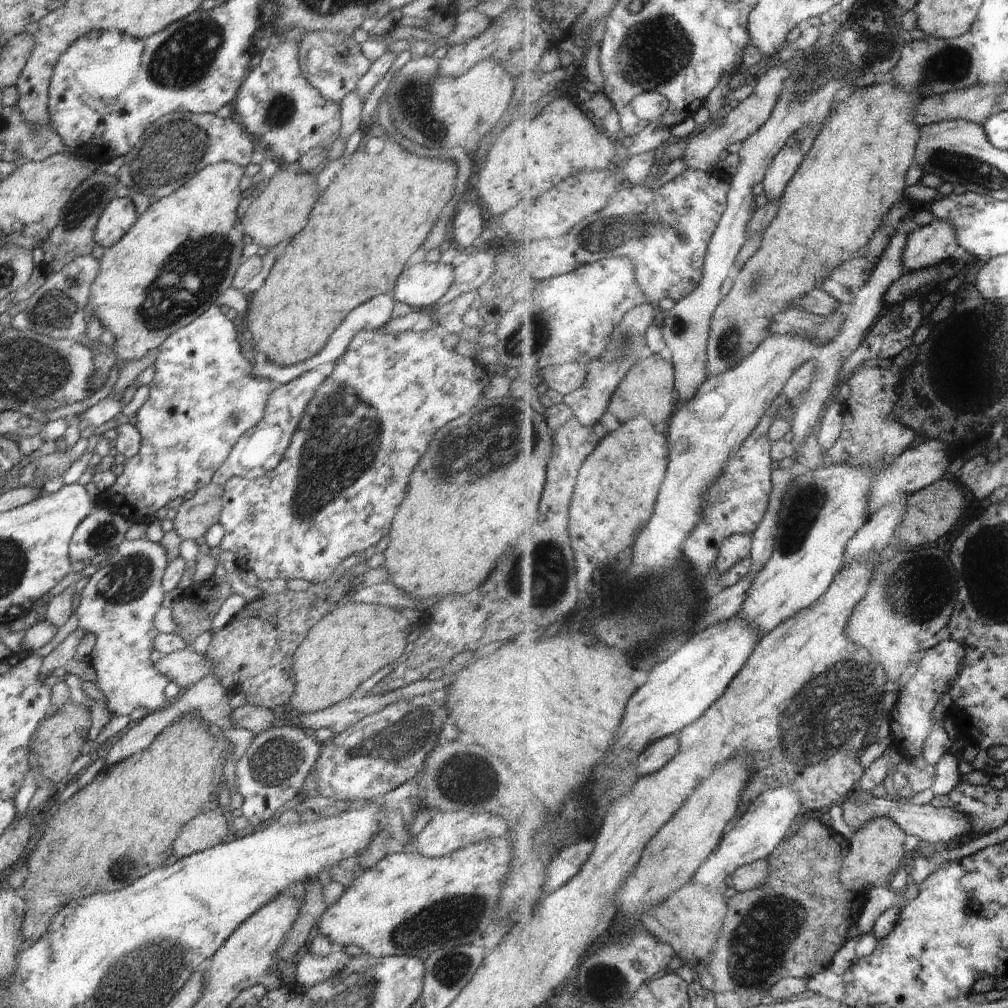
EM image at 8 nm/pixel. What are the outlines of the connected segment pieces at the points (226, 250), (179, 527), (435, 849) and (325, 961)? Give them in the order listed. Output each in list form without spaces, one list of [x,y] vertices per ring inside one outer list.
[[[236,163],[208,165],[180,188],[150,204],[143,214],[138,215],[136,224],[116,244],[105,249],[99,260],[100,272],[90,286],[90,312],[106,331],[110,330],[115,336],[112,348],[118,362],[144,358],[147,352],[157,349],[173,332],[204,314],[215,305],[218,296],[228,290],[244,258],[244,233],[236,225],[236,210],[242,200],[240,180],[243,177],[244,168]]]
[[[207,484],[207,488],[191,494],[177,509],[173,519],[173,529],[181,540],[203,540],[211,526],[220,520],[222,512],[223,485]]]
[[[437,810],[432,812],[431,820],[412,841],[416,853],[428,858],[440,858],[446,854],[452,854],[468,844],[476,844],[476,842],[482,842],[488,838],[502,838],[504,834],[508,834],[508,822],[498,814],[490,814],[490,812],[474,814],[468,810],[458,810],[458,812]]]
[[[336,948],[327,956],[316,956],[305,949],[296,965],[296,983],[312,988],[324,980],[330,980],[350,962],[350,959],[350,955]]]

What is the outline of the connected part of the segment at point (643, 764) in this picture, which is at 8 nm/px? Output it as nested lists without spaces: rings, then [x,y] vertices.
[[[680,734],[666,736],[664,740],[658,740],[644,751],[635,764],[636,772],[640,776],[654,774],[670,764],[680,752]]]

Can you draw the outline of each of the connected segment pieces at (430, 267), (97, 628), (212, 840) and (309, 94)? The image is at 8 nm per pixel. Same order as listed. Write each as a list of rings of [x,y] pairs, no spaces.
[[[420,258],[404,268],[395,281],[393,298],[415,309],[429,309],[454,282],[454,267],[440,261],[429,263]]]
[[[146,539],[124,540],[111,553],[104,556],[100,568],[86,581],[86,586],[80,593],[80,602],[76,608],[78,626],[86,634],[96,636],[96,644],[88,655],[88,663],[94,668],[97,676],[95,684],[104,692],[106,704],[112,716],[129,715],[136,708],[147,708],[150,713],[166,708],[172,700],[166,698],[164,688],[169,680],[158,674],[155,664],[149,659],[152,650],[152,640],[158,634],[154,628],[154,616],[162,607],[165,590],[161,578],[168,566],[168,557],[160,543]]]
[[[221,810],[203,812],[187,822],[173,842],[173,854],[178,859],[214,848],[224,843],[231,828],[231,817]]]
[[[292,38],[287,40],[274,41],[262,52],[262,59],[260,64],[256,68],[251,68],[247,77],[244,79],[238,94],[236,95],[235,100],[232,102],[233,105],[233,116],[232,119],[236,121],[242,128],[249,134],[251,137],[256,137],[258,142],[261,143],[264,147],[267,148],[267,153],[274,158],[281,158],[285,160],[288,167],[292,167],[299,160],[300,157],[308,152],[311,148],[316,148],[316,146],[324,146],[324,148],[331,148],[333,142],[339,139],[340,129],[341,129],[341,102],[332,102],[328,98],[324,98],[318,90],[316,90],[307,80],[306,77],[302,74],[299,65],[299,43],[293,40]]]

